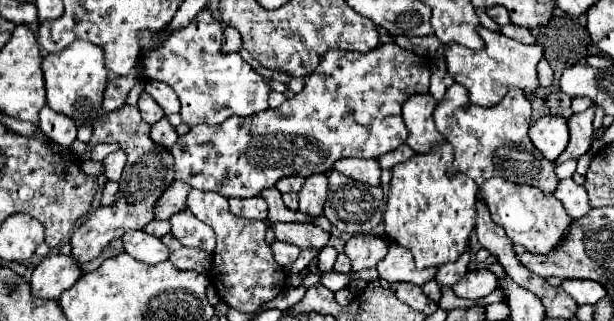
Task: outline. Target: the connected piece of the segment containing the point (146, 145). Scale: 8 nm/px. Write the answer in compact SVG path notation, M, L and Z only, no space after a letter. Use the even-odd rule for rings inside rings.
M121 106L111 114L103 114L93 124L91 142L119 142L121 150L129 156L127 166L121 178L121 192L113 206L99 206L71 236L71 256L77 262L89 262L101 254L101 250L113 240L121 238L127 230L141 230L145 224L153 220L153 206L159 200L159 194L175 180L173 178L173 156L163 150L163 146L155 146L149 138L151 126L147 126L137 110L137 106Z

